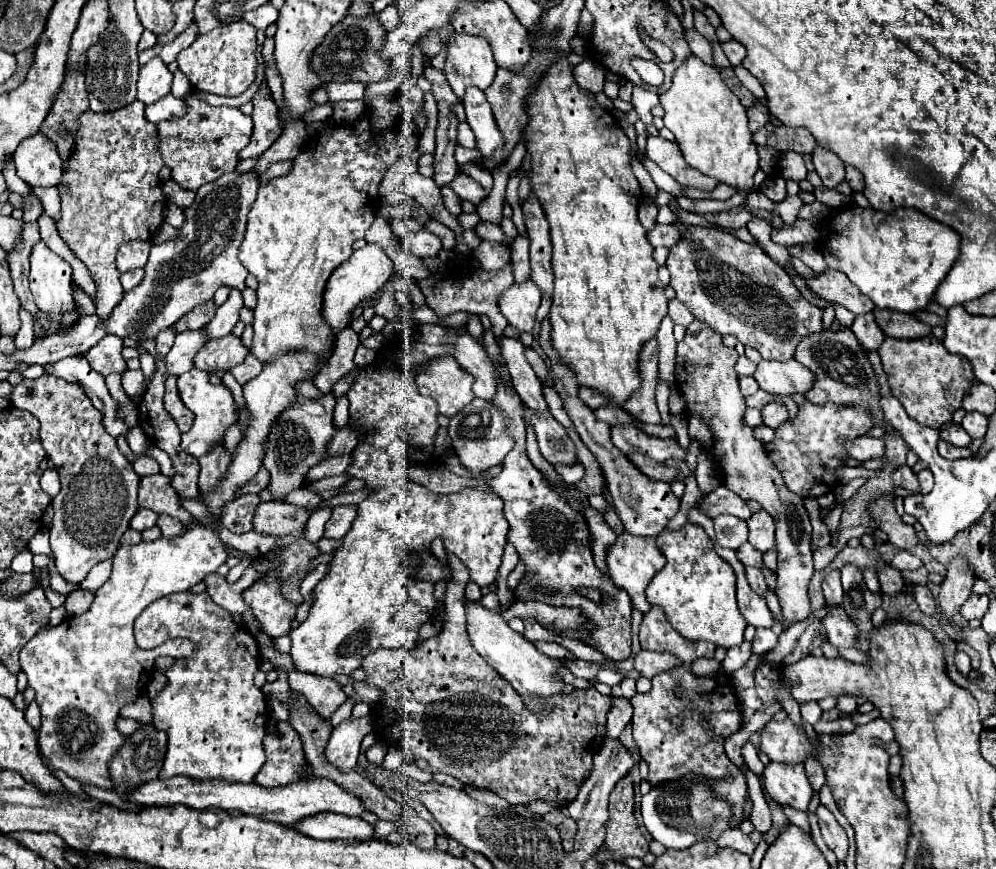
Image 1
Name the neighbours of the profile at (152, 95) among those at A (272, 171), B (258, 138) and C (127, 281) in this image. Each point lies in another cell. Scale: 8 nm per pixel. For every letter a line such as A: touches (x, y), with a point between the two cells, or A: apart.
A: apart
B: apart
C: apart

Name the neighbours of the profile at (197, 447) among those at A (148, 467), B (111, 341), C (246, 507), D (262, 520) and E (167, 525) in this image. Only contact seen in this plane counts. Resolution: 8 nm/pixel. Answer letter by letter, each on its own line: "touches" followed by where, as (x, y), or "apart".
A: apart
B: apart
C: apart
D: apart
E: apart

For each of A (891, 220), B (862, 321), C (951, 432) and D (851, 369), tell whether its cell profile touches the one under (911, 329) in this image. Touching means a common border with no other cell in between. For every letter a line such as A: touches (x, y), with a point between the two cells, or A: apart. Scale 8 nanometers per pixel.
A: touches (893, 310)
B: touches (878, 324)
C: apart
D: apart

